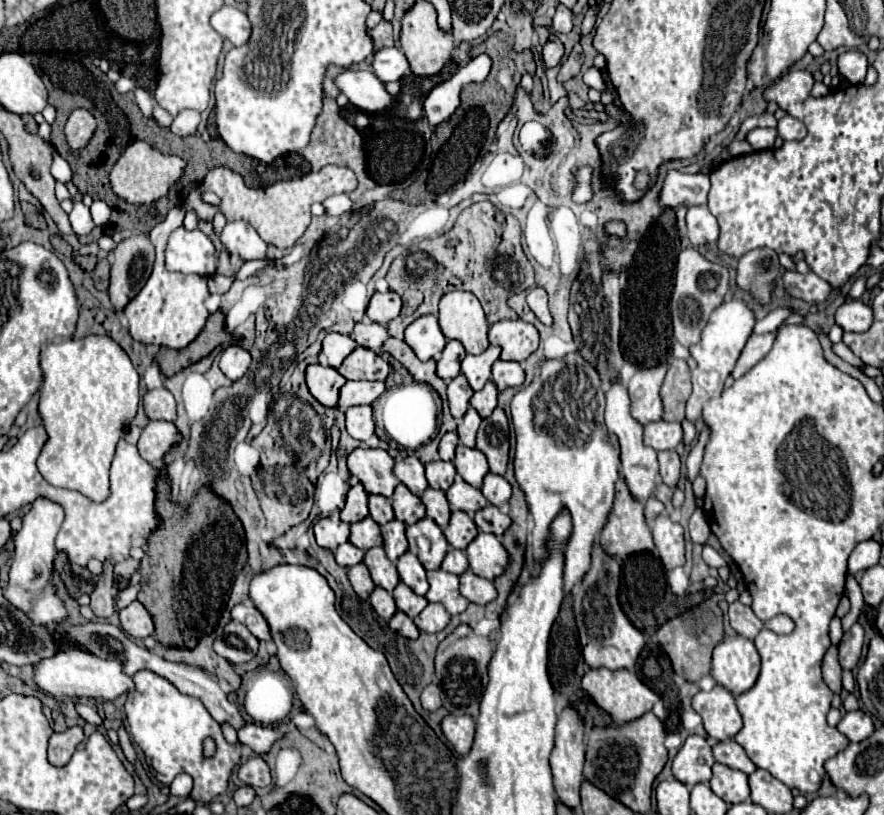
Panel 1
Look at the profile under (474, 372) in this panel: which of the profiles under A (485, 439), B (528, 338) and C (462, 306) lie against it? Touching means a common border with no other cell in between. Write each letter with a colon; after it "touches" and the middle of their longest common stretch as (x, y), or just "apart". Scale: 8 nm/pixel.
A: apart
B: touches (500, 349)
C: touches (477, 353)

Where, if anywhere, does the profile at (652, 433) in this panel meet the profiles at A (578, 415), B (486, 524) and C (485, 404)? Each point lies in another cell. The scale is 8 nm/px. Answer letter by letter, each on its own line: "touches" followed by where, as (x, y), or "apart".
A: apart
B: apart
C: apart

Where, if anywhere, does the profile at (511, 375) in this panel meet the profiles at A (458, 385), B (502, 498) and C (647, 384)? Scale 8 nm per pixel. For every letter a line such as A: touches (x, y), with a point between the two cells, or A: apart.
A: apart
B: apart
C: apart

